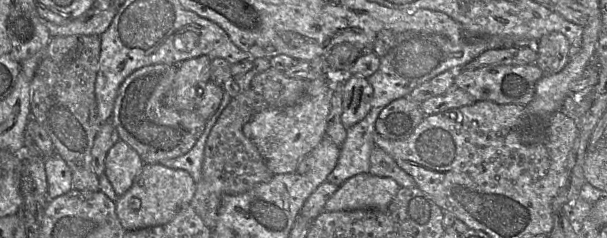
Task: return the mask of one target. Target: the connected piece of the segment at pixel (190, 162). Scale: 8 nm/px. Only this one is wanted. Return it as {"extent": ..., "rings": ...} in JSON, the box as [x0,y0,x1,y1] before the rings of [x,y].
{"extent":[159,91,231,184],"rings":[[[224,91],[218,109],[208,120],[206,120],[205,129],[202,135],[199,137],[189,152],[177,158],[162,160],[159,162],[159,164],[162,164],[166,167],[183,169],[187,171],[192,176],[194,182],[197,184],[202,178],[202,165],[204,160],[204,149],[206,141],[217,119],[228,105],[230,100],[231,97]]]}

